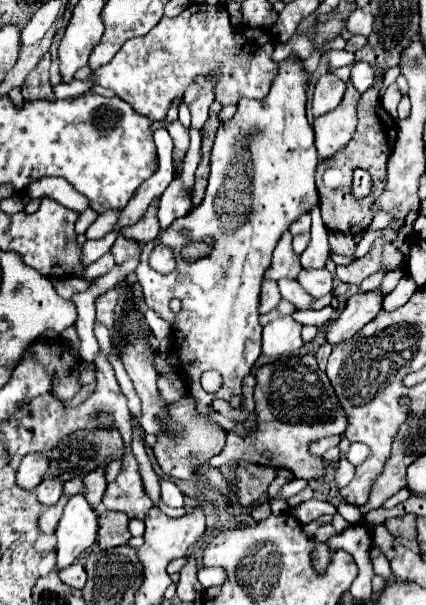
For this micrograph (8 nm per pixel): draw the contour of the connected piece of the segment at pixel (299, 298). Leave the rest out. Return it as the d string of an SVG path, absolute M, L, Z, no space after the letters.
M282 278L282 280L278 280L278 286L280 286L280 294L286 300L290 300L298 310L306 310L308 304L312 302L312 298L304 294L304 288L298 284L298 280Z

